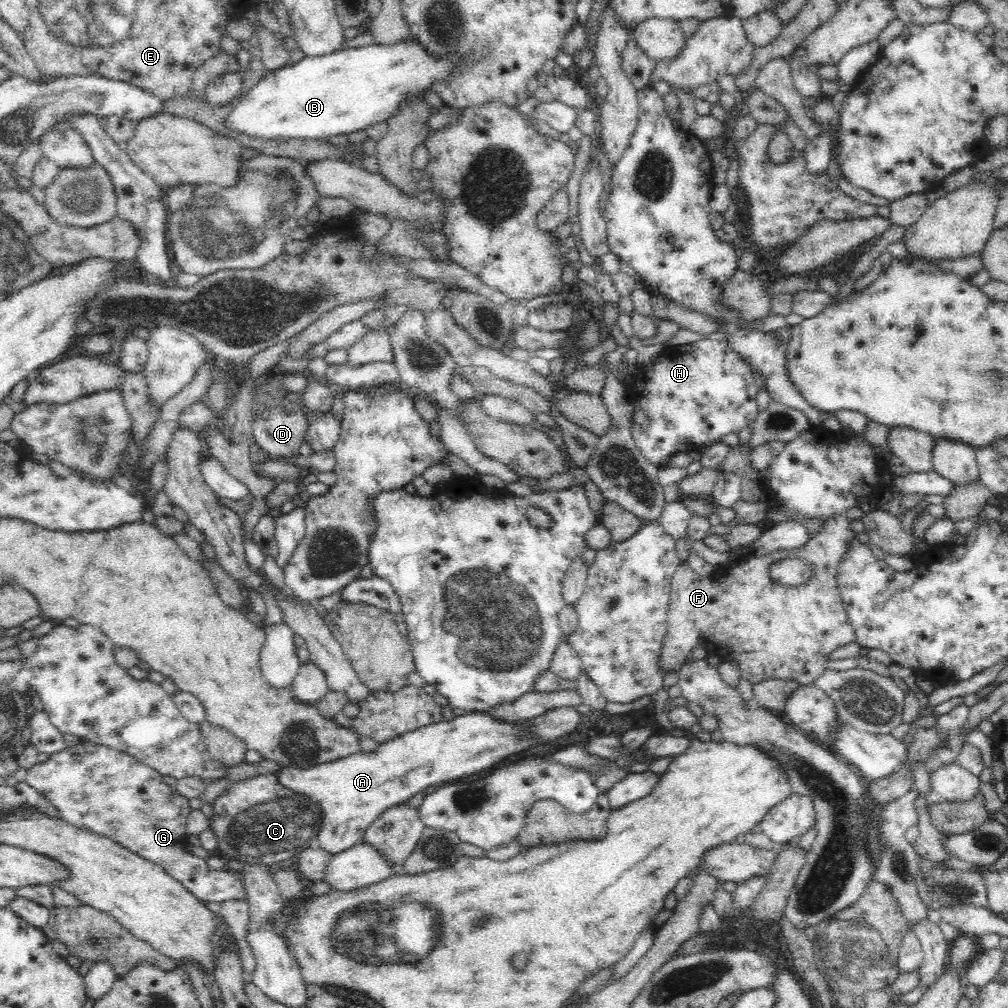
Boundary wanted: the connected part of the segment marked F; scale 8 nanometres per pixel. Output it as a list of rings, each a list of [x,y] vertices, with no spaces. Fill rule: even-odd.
[[[838,514],[838,516],[832,516],[828,518],[823,528],[816,534],[814,537],[810,538],[802,548],[794,550],[784,550],[778,549],[772,554],[766,554],[766,556],[748,556],[744,558],[742,562],[738,562],[736,568],[730,568],[730,566],[716,569],[714,576],[712,578],[700,578],[696,575],[690,574],[689,567],[686,564],[682,564],[675,573],[671,583],[671,592],[670,592],[670,604],[668,606],[667,612],[667,634],[664,640],[664,646],[659,654],[659,668],[666,673],[668,670],[678,671],[682,664],[688,664],[690,662],[690,652],[698,646],[698,644],[707,651],[707,656],[716,655],[723,662],[730,662],[735,665],[739,670],[739,678],[746,678],[754,685],[756,682],[762,682],[766,678],[782,678],[788,680],[795,680],[802,685],[813,684],[813,682],[826,670],[826,664],[830,662],[828,659],[828,654],[832,654],[834,650],[840,649],[843,646],[855,641],[854,629],[850,625],[850,621],[846,611],[844,610],[843,602],[840,598],[839,590],[837,589],[836,574],[838,574],[838,568],[842,564],[842,558],[846,558],[848,554],[848,546],[850,542],[856,539],[856,534],[850,529],[851,520],[845,516],[845,514]],[[786,558],[800,558],[801,560],[806,560],[813,567],[813,578],[806,584],[802,584],[798,587],[794,586],[784,586],[782,584],[774,583],[769,576],[769,567],[780,560],[785,560]]]

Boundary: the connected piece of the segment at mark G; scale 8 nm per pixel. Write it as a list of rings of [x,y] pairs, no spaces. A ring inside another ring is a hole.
[[[81,739],[79,744],[66,745],[64,750],[51,754],[45,762],[34,764],[27,772],[26,782],[60,811],[62,821],[108,837],[134,854],[161,866],[198,900],[223,903],[227,900],[246,899],[244,881],[236,872],[224,869],[214,871],[206,863],[206,859],[184,851],[188,844],[185,826],[191,812],[188,799],[166,785],[162,776],[156,770],[150,769],[150,766],[109,746]]]

